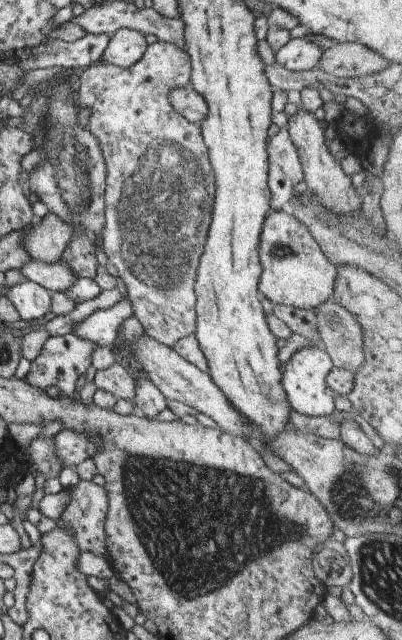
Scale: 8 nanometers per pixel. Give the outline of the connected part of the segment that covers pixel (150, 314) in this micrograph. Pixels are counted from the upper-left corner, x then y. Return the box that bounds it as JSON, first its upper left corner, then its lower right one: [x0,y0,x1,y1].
[65,41,215,346]

